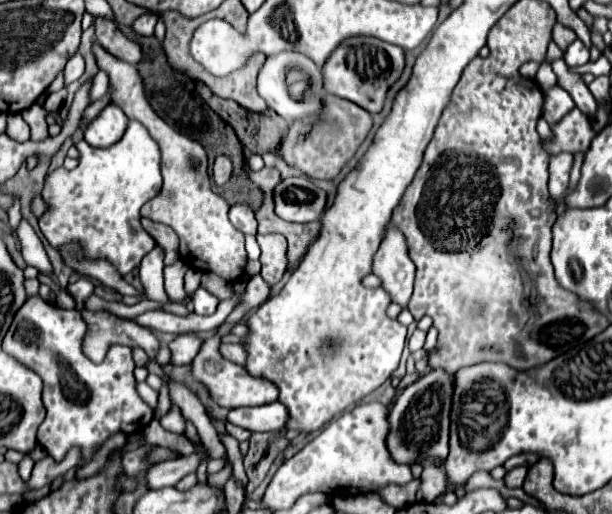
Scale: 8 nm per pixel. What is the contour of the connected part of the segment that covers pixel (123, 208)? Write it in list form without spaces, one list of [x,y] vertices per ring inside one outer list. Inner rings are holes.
[[[130,122],[126,134],[120,142],[112,144],[110,148],[94,148],[88,142],[76,142],[80,150],[80,162],[74,170],[56,168],[46,176],[44,182],[44,198],[50,206],[48,212],[38,220],[42,226],[44,238],[54,246],[62,246],[66,242],[80,242],[90,258],[106,258],[110,260],[118,272],[124,276],[140,266],[140,260],[146,252],[154,248],[154,238],[140,226],[140,208],[162,192],[162,176],[160,176],[160,150],[158,144],[152,140],[148,130],[140,122]]]

